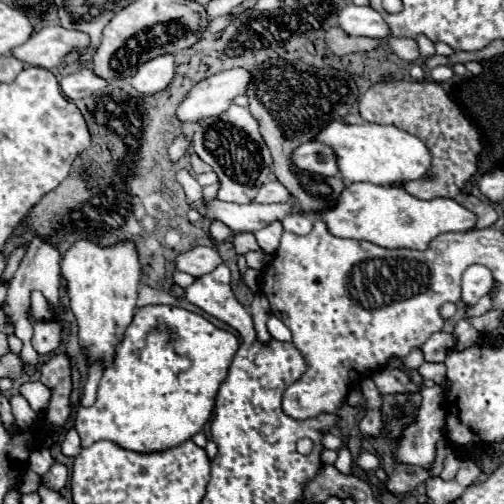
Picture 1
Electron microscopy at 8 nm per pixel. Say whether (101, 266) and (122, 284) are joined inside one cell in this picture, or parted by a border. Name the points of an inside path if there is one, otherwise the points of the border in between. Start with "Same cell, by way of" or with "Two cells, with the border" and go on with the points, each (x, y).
Same cell, by way of (107, 281)

